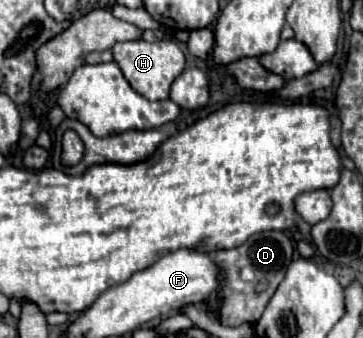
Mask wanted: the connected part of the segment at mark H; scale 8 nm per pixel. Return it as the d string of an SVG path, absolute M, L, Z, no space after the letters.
M166 38L162 42L146 42L146 40L116 42L112 48L112 54L114 54L114 62L120 66L124 78L130 82L130 86L148 100L166 100L170 94L172 82L184 70L184 64L186 64L184 52L170 38Z

